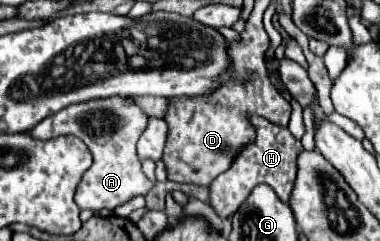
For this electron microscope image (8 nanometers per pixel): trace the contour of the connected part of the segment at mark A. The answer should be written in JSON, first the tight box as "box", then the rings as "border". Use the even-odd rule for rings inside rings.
{"box":[27,98,153,210],"border":[[[107,98],[107,100],[89,100],[87,104],[71,104],[71,108],[63,108],[55,116],[47,116],[47,120],[39,122],[27,134],[35,140],[51,140],[61,134],[71,134],[81,138],[89,150],[93,152],[93,166],[83,174],[77,190],[75,204],[81,210],[101,210],[123,204],[125,200],[147,194],[153,188],[153,182],[143,174],[141,160],[137,156],[137,140],[145,128],[147,114],[135,104],[131,98]]]}

